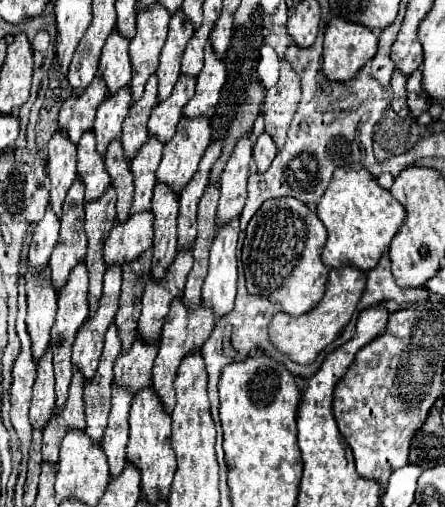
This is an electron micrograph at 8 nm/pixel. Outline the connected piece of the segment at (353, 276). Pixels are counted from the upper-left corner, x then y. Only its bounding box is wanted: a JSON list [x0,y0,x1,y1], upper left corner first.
[268,267,366,365]

